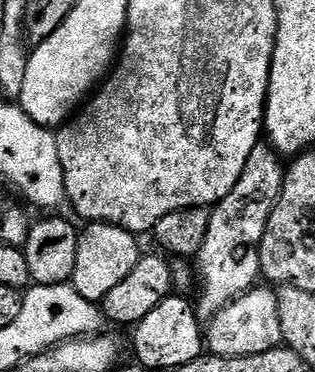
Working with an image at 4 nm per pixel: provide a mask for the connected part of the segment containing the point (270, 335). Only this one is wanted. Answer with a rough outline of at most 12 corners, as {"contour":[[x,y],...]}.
{"contour":[[251,288],[209,319],[220,356],[283,341],[277,293]]}

